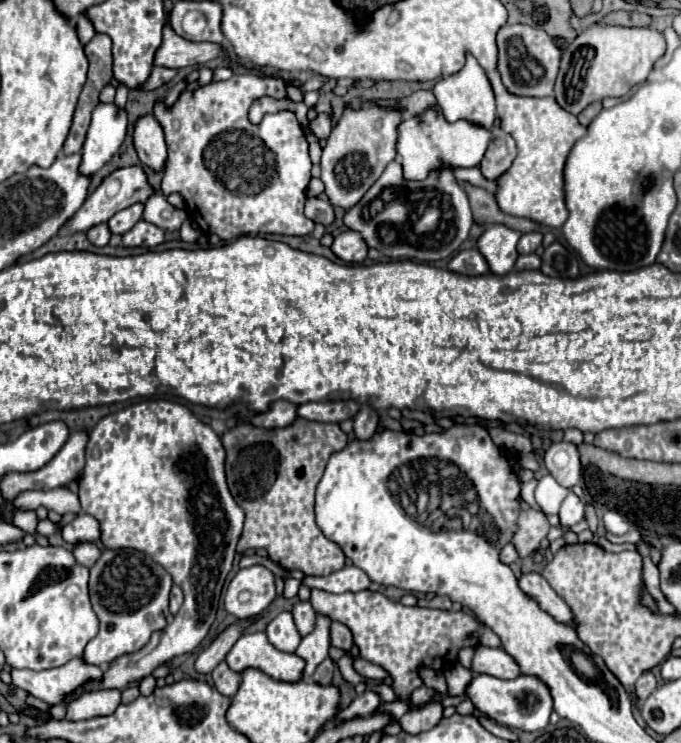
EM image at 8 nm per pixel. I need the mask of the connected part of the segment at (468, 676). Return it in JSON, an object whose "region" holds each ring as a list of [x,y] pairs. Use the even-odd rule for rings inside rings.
{"region":[[[455,663],[444,671],[446,683],[448,683],[448,697],[464,697],[466,687],[472,681],[473,673],[461,664]]]}

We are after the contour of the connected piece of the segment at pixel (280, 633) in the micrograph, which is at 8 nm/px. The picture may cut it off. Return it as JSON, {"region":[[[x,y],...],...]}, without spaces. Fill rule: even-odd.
{"region":[[[284,611],[280,613],[276,619],[272,619],[266,627],[266,635],[268,641],[278,649],[278,651],[286,651],[286,653],[294,653],[298,643],[300,643],[300,633],[294,625],[292,613]]]}

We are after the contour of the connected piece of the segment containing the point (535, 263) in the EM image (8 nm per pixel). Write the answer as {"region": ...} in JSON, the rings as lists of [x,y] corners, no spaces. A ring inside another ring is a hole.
{"region":[[[530,253],[530,255],[520,255],[516,265],[514,265],[516,271],[538,271],[540,269],[540,257]]]}

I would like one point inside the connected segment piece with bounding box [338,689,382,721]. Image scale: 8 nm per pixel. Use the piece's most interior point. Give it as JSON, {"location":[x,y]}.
{"location":[368,702]}

